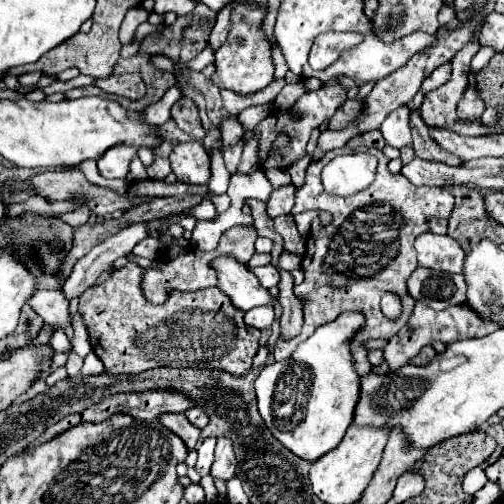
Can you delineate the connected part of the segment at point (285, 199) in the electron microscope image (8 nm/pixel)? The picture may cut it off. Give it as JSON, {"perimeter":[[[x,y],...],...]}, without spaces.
{"perimeter":[[[295,186],[277,188],[267,200],[267,214],[271,218],[277,218],[281,214],[289,214],[293,208],[293,194],[295,194]]]}

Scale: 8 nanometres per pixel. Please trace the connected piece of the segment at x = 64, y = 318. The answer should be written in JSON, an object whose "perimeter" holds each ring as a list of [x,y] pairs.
{"perimeter":[[[37,290],[29,304],[47,324],[55,328],[71,326],[69,300],[63,296],[61,290]]]}

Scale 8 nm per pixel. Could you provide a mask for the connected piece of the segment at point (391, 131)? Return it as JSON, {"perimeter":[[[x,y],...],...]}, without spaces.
{"perimeter":[[[401,106],[397,108],[395,112],[391,112],[381,128],[383,132],[383,138],[389,146],[393,148],[405,148],[405,146],[411,146],[411,130],[409,130],[409,108],[407,106]]]}

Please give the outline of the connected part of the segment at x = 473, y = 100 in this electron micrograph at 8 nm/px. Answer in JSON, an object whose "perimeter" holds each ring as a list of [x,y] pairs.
{"perimeter":[[[467,88],[463,98],[461,98],[461,102],[457,104],[457,116],[461,120],[473,122],[473,120],[481,118],[483,110],[485,110],[485,106],[481,104],[481,98],[477,96],[477,90],[475,88]]]}

